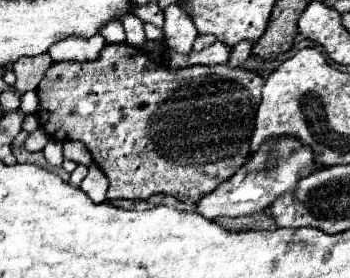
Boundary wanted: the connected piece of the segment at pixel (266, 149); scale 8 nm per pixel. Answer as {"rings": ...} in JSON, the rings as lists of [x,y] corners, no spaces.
{"rings":[[[292,135],[282,137],[270,137],[266,139],[260,149],[248,157],[248,161],[224,183],[220,183],[212,193],[208,193],[204,199],[198,201],[198,213],[206,219],[216,217],[246,217],[266,211],[282,193],[294,189],[300,179],[312,175],[318,169],[318,163],[314,163],[314,151],[304,145],[300,139]]]}

